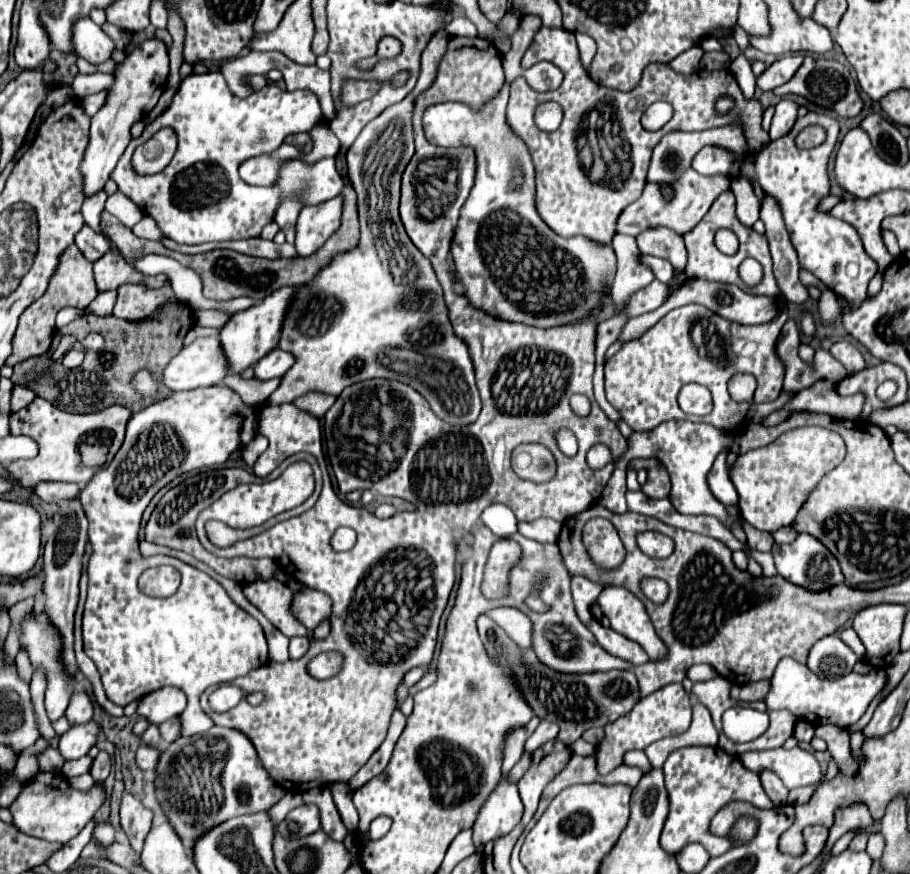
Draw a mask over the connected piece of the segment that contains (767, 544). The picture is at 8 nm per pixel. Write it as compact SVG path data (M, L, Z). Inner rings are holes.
M741 520L741 524L743 524L743 530L745 530L745 534L747 534L747 542L749 542L749 546L753 546L753 548L757 548L757 550L771 550L771 546L775 544L775 540L773 540L773 536L771 534L765 534L765 532L759 532L757 528L753 528L749 522L745 522L745 520Z

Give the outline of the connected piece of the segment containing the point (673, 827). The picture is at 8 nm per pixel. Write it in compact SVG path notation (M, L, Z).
M691 746L691 748L679 748L673 752L665 764L665 786L669 792L669 816L661 832L661 848L667 854L681 852L687 844L701 844L711 856L723 854L725 844L719 836L713 836L709 832L709 824L713 816L731 802L749 802L757 808L771 808L771 800L763 790L763 784L759 776L751 770L747 770L737 756L731 756L723 752L721 748L707 748L707 746Z

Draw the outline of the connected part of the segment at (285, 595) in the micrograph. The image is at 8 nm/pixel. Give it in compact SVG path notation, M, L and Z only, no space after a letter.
M251 582L243 586L243 594L288 638L302 636L302 630L306 630L304 626L299 626L302 624L297 618L293 618L293 592L283 582Z

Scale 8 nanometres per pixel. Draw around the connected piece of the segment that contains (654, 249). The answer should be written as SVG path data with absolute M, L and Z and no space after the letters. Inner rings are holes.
M657 228L657 230L645 230L637 236L637 246L643 254L665 258L673 264L675 270L685 272L687 266L687 248L683 244L683 238L679 234L673 234L673 230Z

